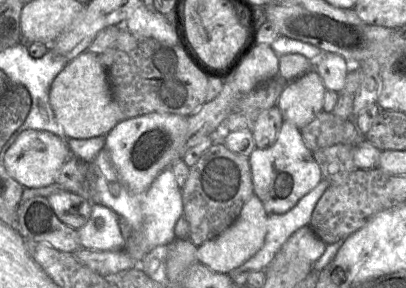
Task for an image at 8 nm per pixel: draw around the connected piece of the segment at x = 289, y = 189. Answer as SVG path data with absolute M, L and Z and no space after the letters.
M287 120L283 121L275 143L266 149L255 148L248 161L254 195L262 202L268 215L286 213L323 179L313 153L305 145L301 130Z

